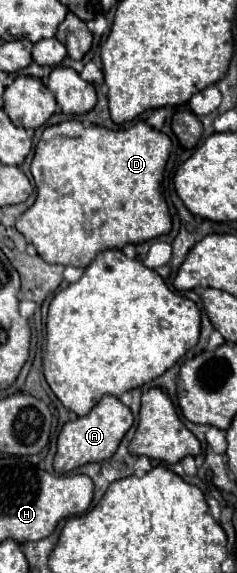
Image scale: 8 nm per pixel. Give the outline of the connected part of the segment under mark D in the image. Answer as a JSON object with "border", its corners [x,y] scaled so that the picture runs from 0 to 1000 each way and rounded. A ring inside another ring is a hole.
{"border":[[[329,209],[203,220],[135,279],[152,349],[68,384],[68,401],[203,461],[321,468],[363,468],[430,436],[709,408],[726,384],[675,335],[709,269],[717,241],[616,213],[540,227],[354,220]]]}

